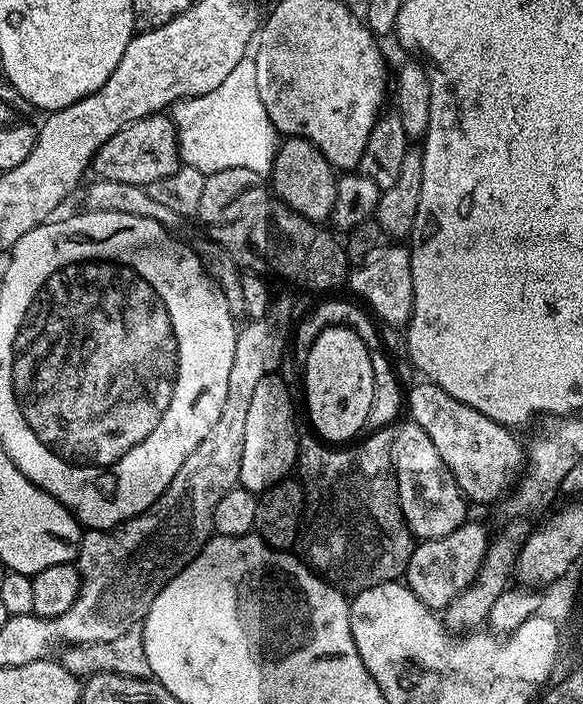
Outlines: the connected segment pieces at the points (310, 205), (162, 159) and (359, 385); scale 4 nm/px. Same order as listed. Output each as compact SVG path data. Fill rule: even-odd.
M297 136L287 137L277 147L274 166L270 173L270 188L286 206L293 208L297 214L313 222L324 222L334 210L336 197L337 169L318 150L314 142ZM285 143L285 144L284 144ZM272 179L272 180L271 180Z
M157 114L147 116L114 134L98 151L94 161L95 175L102 180L130 182L147 186L154 178L166 178L180 168L180 147L176 137L176 125L171 115Z
M337 326L322 330L310 347L302 371L304 396L308 399L308 416L316 427L315 435L324 442L355 441L365 431L375 390L374 368L362 338L358 338L352 328Z

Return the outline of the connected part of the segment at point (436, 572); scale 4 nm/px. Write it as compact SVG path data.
M465 522L458 530L441 540L420 540L410 554L408 569L403 579L408 588L426 607L433 610L448 608L476 580L482 562L488 553L490 535L480 524Z

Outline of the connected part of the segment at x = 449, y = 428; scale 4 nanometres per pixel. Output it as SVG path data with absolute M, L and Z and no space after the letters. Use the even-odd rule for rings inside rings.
M431 382L420 383L424 384L416 384L412 389L409 387L406 392L406 412L407 415L412 415L409 416L411 423L422 426L422 430L426 430L426 434L430 434L430 442L434 442L435 448L438 449L438 455L442 457L442 462L458 482L462 494L473 505L492 504L495 500L496 503L503 501L521 475L522 465L526 460L525 449L516 441L517 433L504 424L486 418L486 414L474 410L472 406L458 402L458 398L450 398L450 394L446 394L446 390L442 390L442 386Z

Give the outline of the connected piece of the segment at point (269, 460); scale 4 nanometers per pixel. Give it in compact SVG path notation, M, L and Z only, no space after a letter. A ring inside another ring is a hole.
M280 374L262 378L254 389L250 410L246 414L246 438L242 438L242 470L239 487L257 494L275 488L296 468L298 431L296 412L292 409L292 392Z

